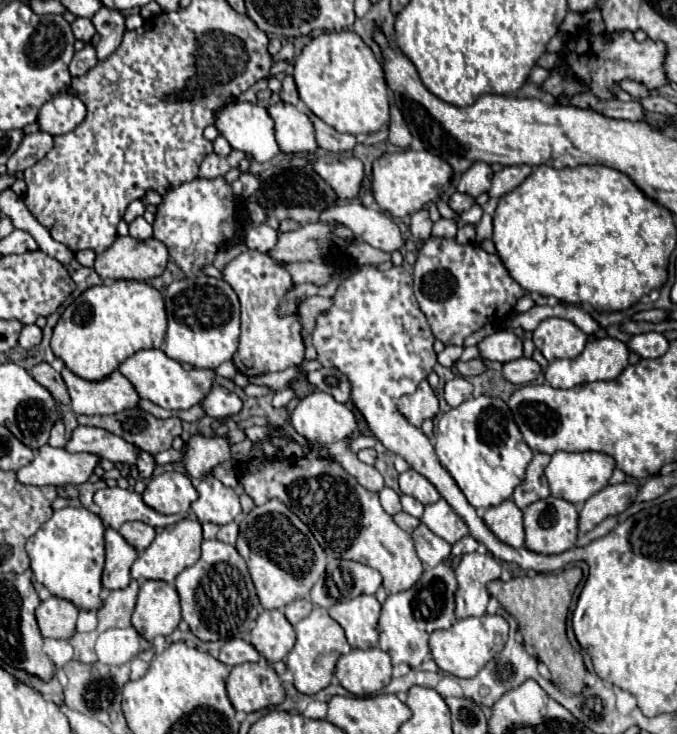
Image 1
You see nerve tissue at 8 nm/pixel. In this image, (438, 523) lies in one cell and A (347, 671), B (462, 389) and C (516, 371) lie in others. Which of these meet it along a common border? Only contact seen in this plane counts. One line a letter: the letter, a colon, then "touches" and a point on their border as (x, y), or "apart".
A: apart
B: apart
C: apart

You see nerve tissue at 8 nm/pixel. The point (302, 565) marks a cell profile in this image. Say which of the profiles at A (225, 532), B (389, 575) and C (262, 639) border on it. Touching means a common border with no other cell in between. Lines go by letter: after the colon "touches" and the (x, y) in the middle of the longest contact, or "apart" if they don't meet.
A: touches (238, 533)
B: touches (300, 519)
C: touches (272, 609)

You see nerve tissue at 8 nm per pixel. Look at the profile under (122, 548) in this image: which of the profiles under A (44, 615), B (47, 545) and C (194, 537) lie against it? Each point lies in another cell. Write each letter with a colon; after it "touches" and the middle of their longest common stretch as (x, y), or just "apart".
A: apart
B: touches (104, 557)
C: touches (131, 566)

